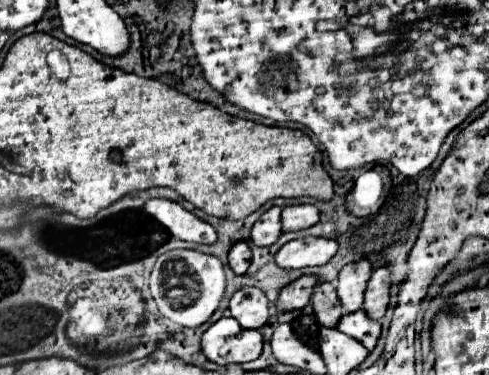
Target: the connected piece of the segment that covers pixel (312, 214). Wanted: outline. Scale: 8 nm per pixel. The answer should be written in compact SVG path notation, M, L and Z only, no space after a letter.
M288 205L282 207L282 231L302 231L318 223L320 211L314 205Z

